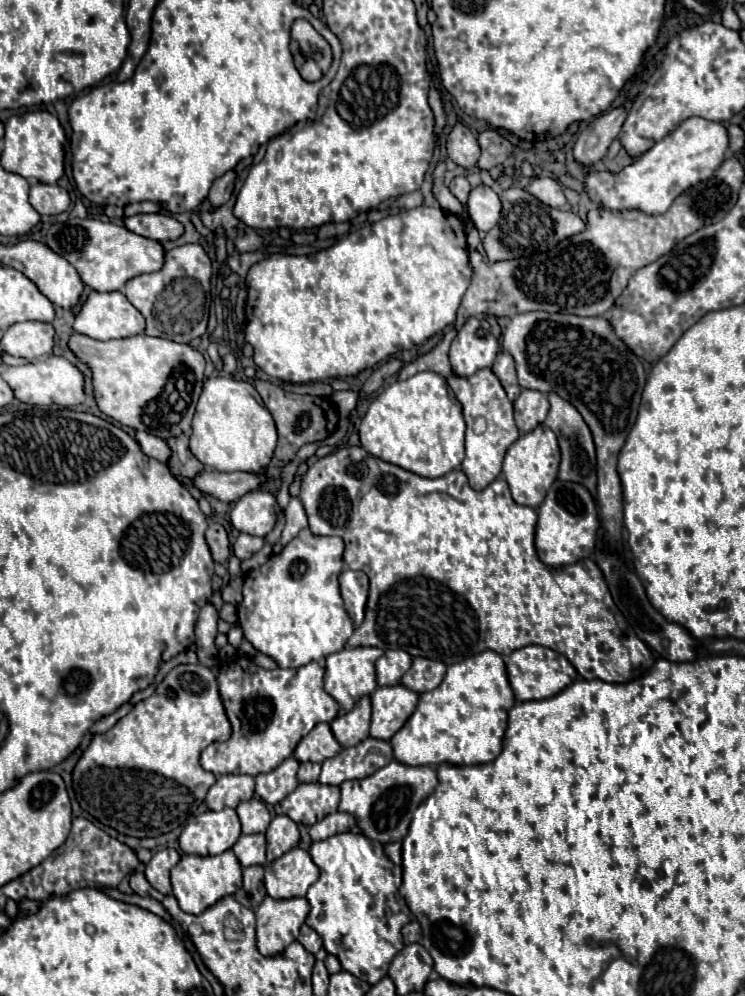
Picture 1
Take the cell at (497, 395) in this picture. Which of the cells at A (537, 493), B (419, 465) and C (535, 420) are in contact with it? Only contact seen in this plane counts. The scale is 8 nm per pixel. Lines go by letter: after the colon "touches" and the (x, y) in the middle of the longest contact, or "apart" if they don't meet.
A: touches (505, 454)
B: touches (463, 418)
C: touches (514, 418)

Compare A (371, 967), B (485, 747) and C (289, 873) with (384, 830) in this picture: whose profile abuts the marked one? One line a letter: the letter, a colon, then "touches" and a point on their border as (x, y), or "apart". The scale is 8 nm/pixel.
A: touches (372, 839)
B: touches (414, 765)
C: apart

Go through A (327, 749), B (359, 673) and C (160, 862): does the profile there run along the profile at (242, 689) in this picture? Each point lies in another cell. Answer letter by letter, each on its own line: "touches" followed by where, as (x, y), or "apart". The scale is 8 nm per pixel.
A: touches (307, 734)
B: touches (325, 690)
C: apart

